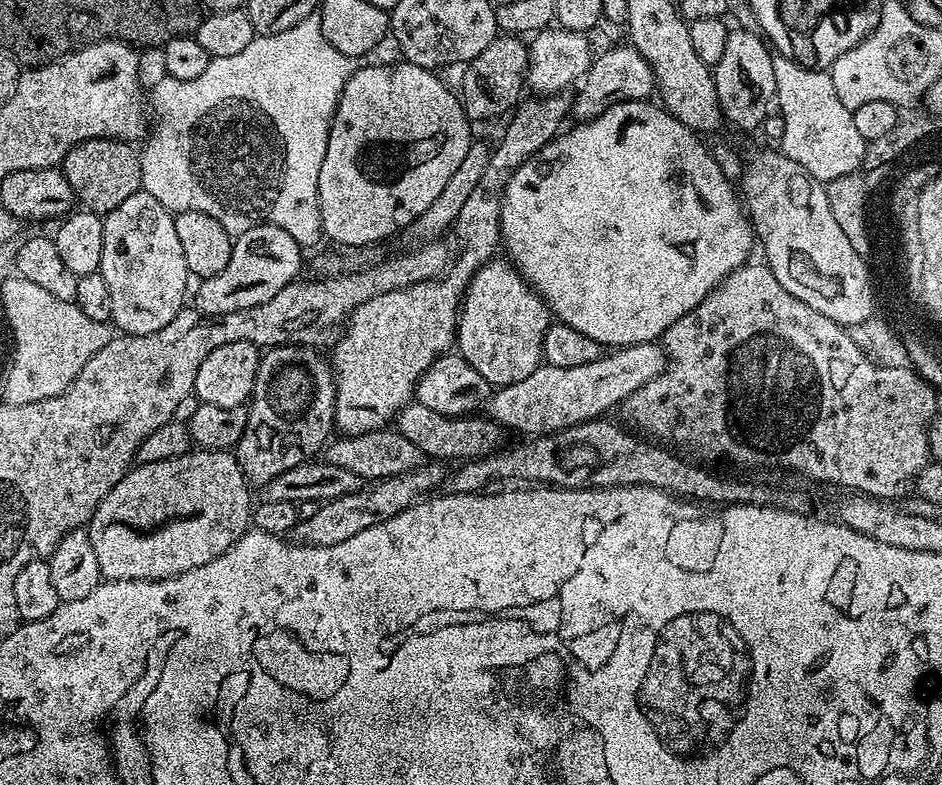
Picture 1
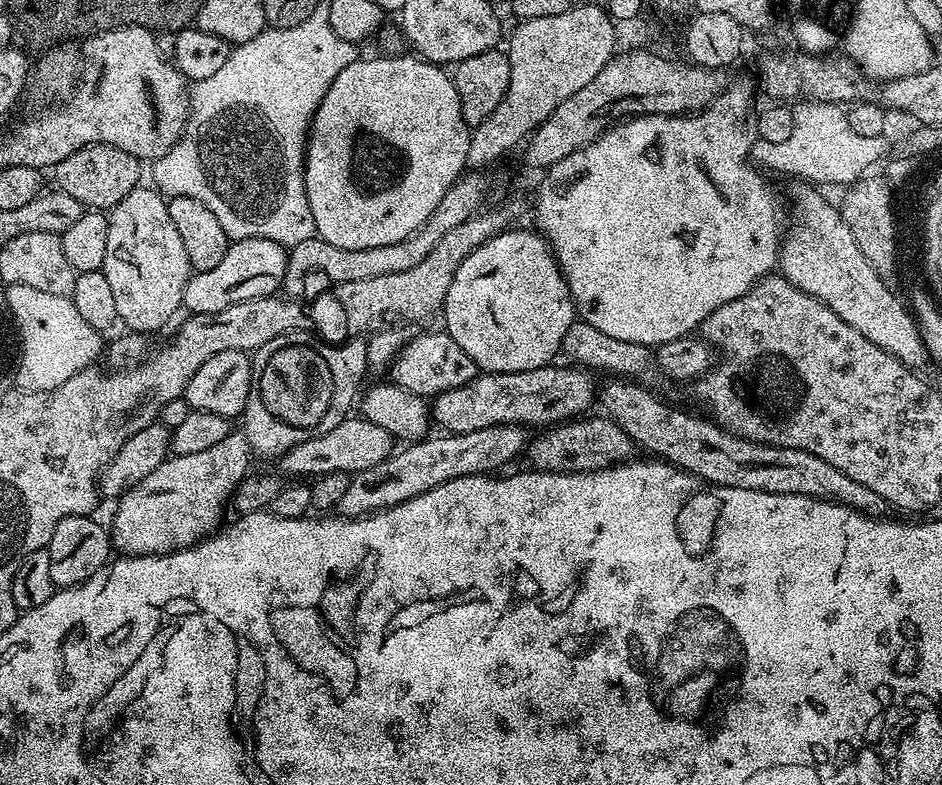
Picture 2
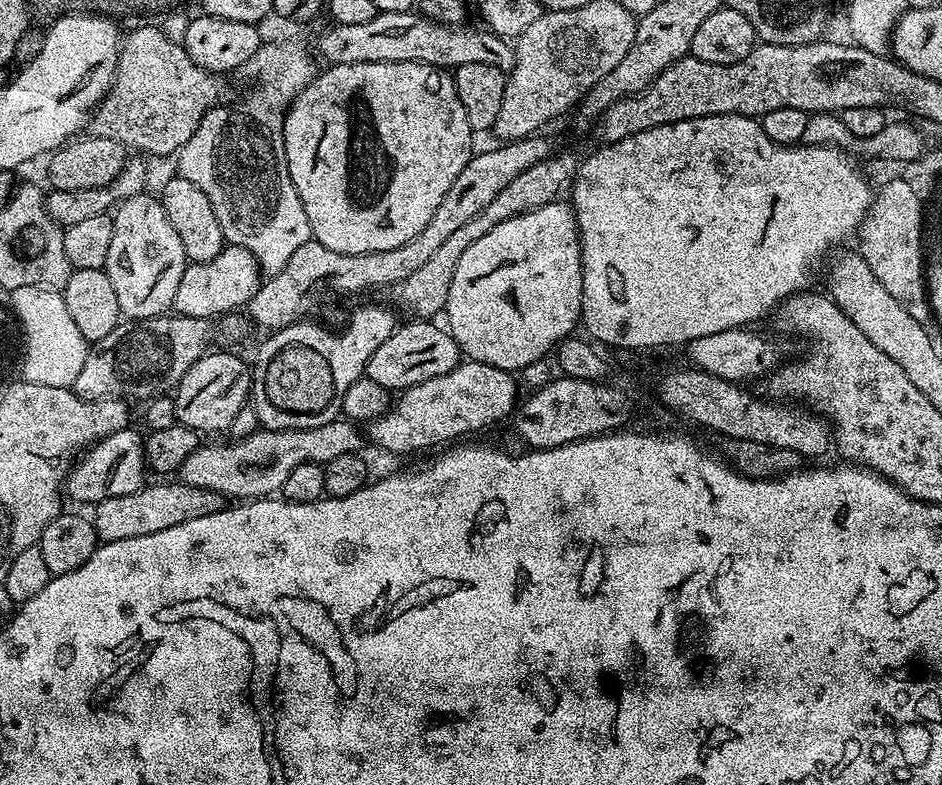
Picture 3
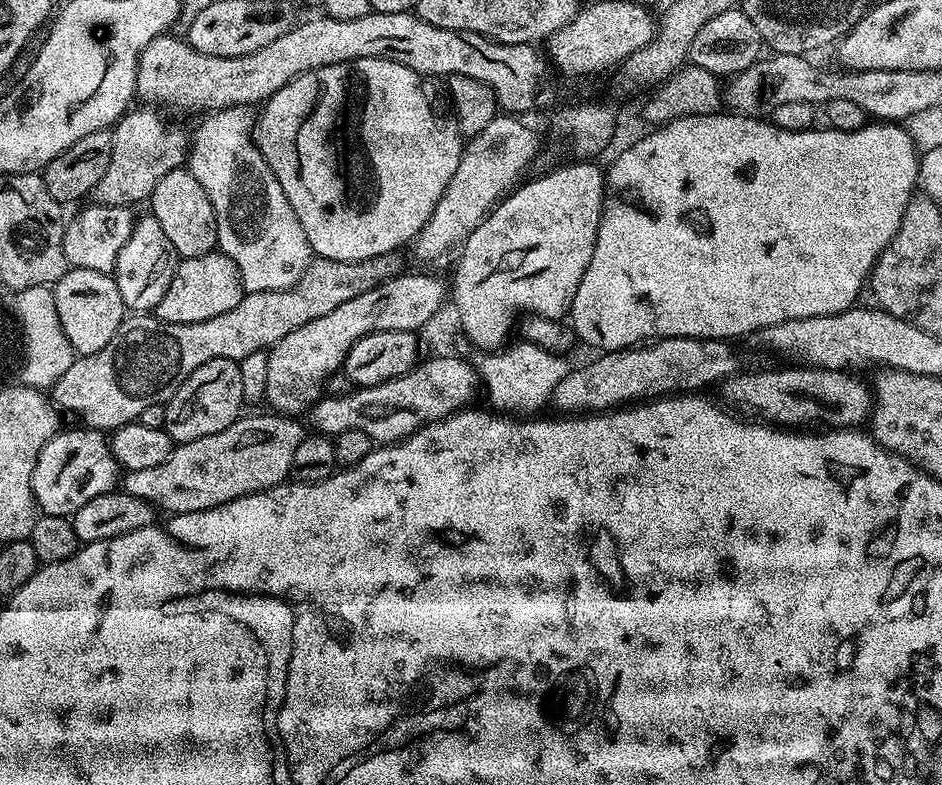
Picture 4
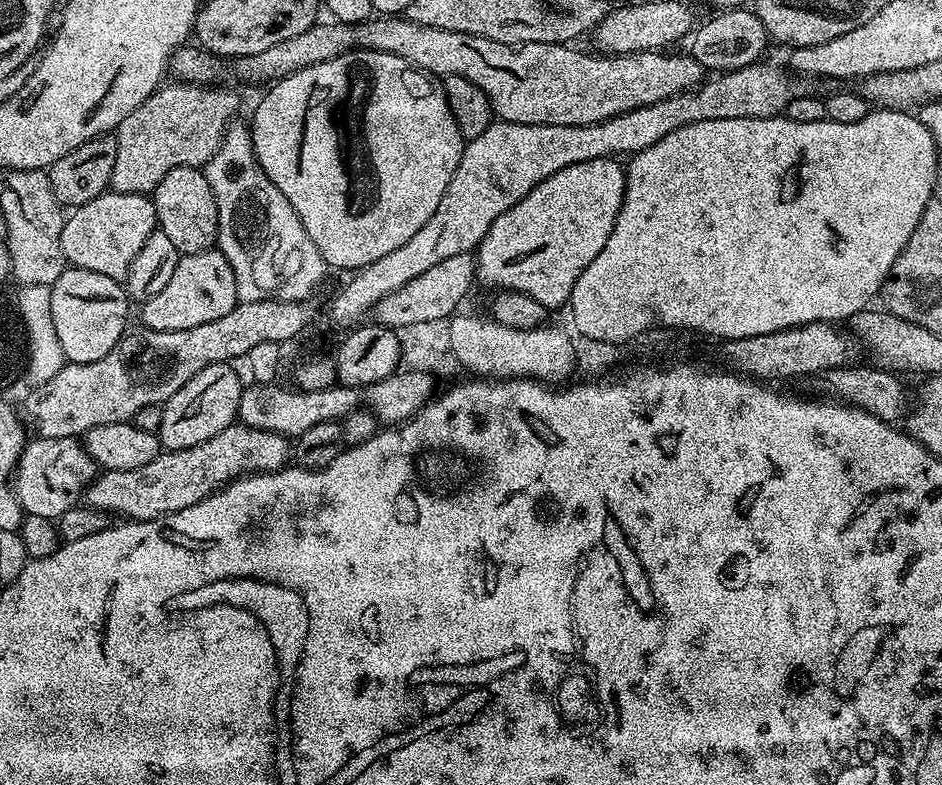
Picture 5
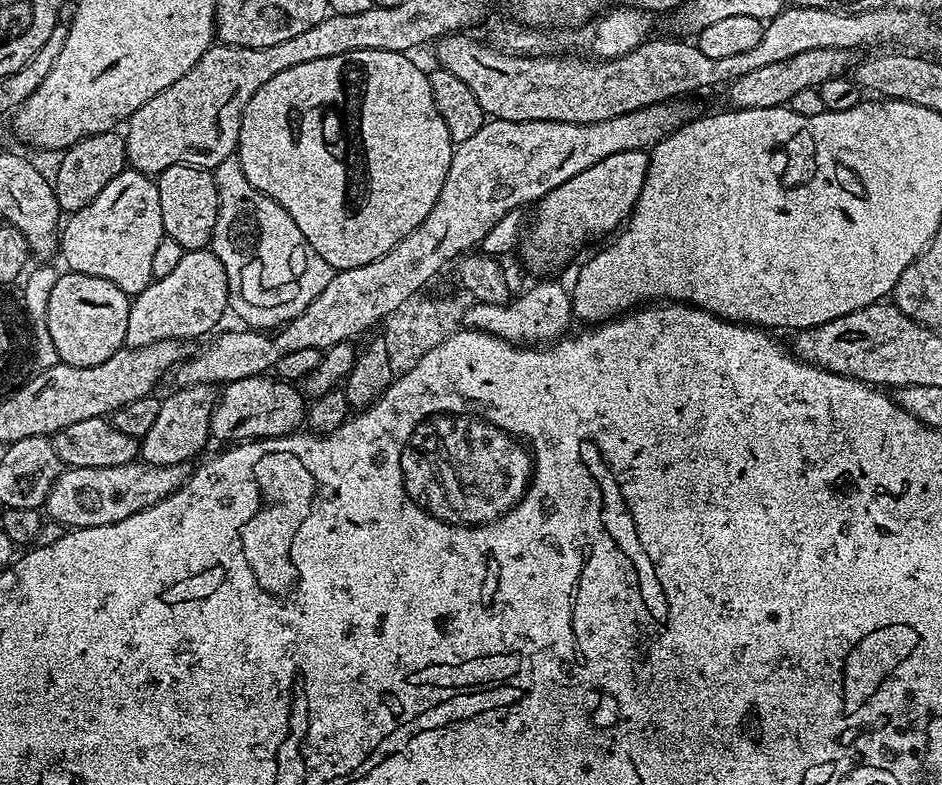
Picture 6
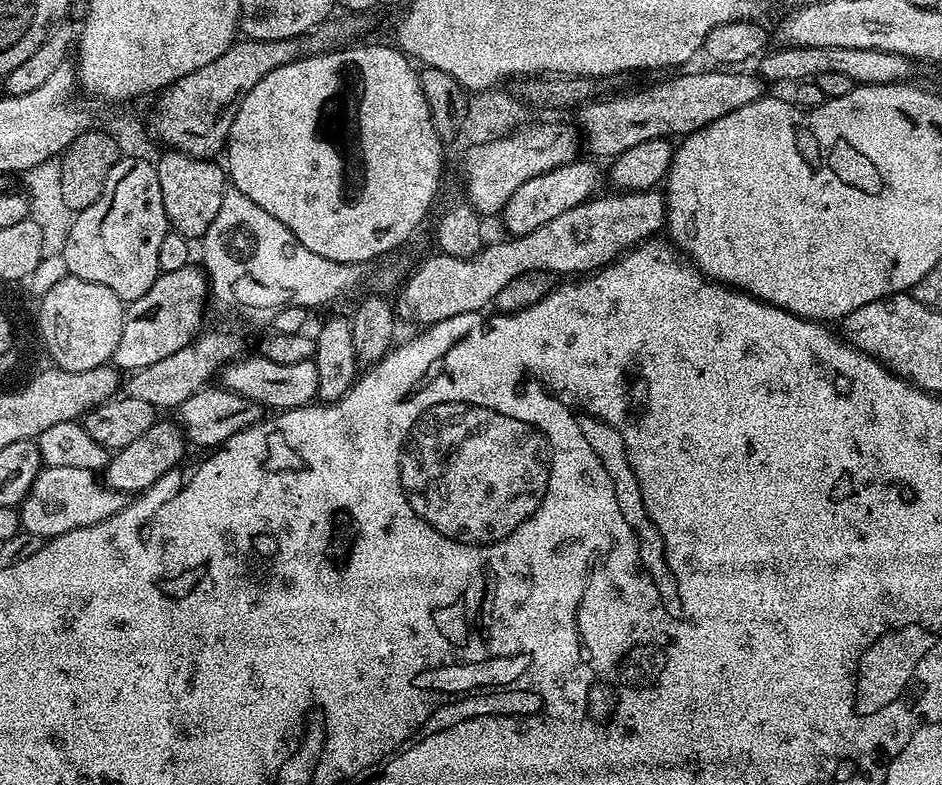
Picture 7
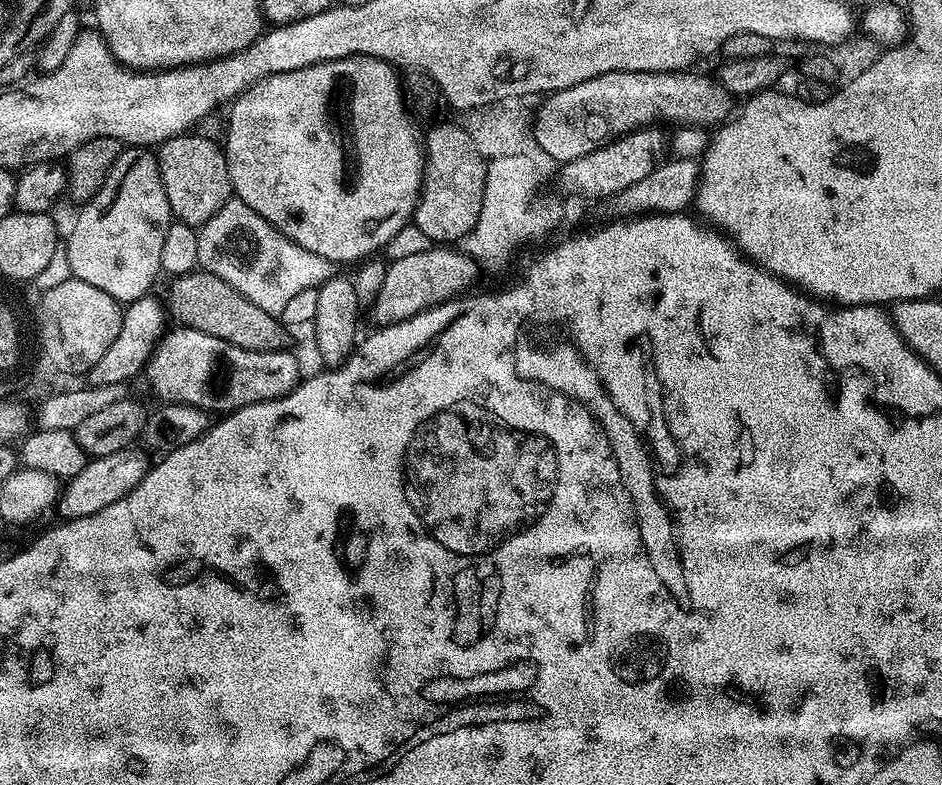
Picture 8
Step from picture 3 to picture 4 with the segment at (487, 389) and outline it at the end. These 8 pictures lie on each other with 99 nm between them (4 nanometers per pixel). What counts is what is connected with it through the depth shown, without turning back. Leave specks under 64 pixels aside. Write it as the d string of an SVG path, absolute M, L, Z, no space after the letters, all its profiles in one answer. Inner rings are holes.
M460 354L433 357L433 360L417 363L409 372L393 380L369 388L357 387L345 396L325 395L310 410L312 424L316 427L313 429L329 438L346 431L364 431L377 445L387 446L412 436L436 420L445 420L467 409L476 396L476 387L480 388L482 384L477 369L471 368Z

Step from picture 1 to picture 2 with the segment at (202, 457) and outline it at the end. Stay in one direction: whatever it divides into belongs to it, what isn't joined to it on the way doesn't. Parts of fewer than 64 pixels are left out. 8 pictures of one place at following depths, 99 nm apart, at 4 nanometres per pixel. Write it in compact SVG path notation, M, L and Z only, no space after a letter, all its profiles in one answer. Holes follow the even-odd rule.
M240 430L226 434L222 442L202 450L202 454L169 455L142 482L119 497L116 517L110 523L113 545L124 554L163 554L215 533L237 484L249 475L251 460L252 447Z

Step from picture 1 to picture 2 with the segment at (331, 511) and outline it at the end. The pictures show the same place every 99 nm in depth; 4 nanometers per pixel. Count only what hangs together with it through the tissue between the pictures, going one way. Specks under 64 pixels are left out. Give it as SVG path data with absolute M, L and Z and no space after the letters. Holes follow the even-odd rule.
M499 424L469 432L439 434L440 436L429 434L422 440L405 443L401 452L400 449L393 451L391 456L378 462L378 466L370 466L370 470L362 470L351 477L346 494L338 505L339 515L345 518L369 516L372 512L381 512L383 508L406 502L454 478L499 473L499 468L506 467L528 447L528 432L527 427L519 424Z

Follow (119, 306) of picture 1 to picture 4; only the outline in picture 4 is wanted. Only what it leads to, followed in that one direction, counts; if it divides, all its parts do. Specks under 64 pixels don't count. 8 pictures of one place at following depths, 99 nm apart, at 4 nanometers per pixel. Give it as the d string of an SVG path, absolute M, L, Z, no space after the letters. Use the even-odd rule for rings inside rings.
M150 214L137 219L132 226L130 238L126 238L126 246L118 254L114 279L118 286L118 294L122 294L125 309L132 314L148 314L162 302L162 294L166 294L166 286L170 286L170 278L174 278L174 270L178 257L174 246L170 246L170 238L162 234L162 226Z

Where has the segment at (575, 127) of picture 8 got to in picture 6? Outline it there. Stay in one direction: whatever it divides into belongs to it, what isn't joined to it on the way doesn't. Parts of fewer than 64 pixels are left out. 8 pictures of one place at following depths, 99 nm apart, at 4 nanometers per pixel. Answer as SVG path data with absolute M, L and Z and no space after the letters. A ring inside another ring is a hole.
M843 48L838 50L806 50L806 54L794 54L794 58L782 58L782 62L770 62L770 66L761 66L759 70L750 70L750 74L742 74L738 79L727 85L728 100L733 109L737 108L779 108L787 105L794 94L807 88L819 88L822 82L826 82L835 76L845 75L848 68L849 53Z

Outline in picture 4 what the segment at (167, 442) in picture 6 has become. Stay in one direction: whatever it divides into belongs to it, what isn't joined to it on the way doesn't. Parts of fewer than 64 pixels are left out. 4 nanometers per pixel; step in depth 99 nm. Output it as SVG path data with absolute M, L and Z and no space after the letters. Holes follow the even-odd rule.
M214 358L206 362L206 366L198 366L198 370L191 372L186 382L182 382L178 391L168 399L163 429L176 444L194 442L194 438L206 438L226 430L226 426L240 419L244 407L239 363L226 358Z

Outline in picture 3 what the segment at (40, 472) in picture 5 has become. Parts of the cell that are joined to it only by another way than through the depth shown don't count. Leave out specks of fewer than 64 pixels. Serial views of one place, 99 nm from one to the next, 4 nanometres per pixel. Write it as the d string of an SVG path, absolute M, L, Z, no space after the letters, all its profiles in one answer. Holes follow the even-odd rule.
M132 426L123 428L91 445L71 465L66 477L67 495L69 492L80 504L95 506L106 498L118 498L122 494L134 494L138 489L145 487L144 436L141 433L136 433L134 428Z

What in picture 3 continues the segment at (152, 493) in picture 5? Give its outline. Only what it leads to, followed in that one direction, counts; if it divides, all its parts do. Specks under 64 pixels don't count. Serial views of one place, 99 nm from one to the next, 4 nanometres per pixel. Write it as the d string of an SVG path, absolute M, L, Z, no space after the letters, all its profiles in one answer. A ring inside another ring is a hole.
M338 418L334 422L326 422L326 426L314 426L313 428L291 428L290 430L278 430L277 432L270 432L267 430L257 430L255 432L251 432L248 436L243 438L233 439L231 442L233 444L208 444L208 442L201 443L199 448L194 450L194 454L190 454L190 458L186 458L186 462L182 462L182 466L178 469L178 480L179 483L189 484L194 488L209 488L210 490L214 490L215 492L221 492L224 497L231 498L233 496L233 501L250 501L255 500L257 498L268 498L273 494L279 493L280 487L286 482L286 474L290 474L290 470L294 470L294 466L302 466L302 462L306 462L309 460L310 462L314 462L315 464L328 464L332 459L338 458L339 455L342 454L350 454L350 453L359 453L361 451L360 448L360 436L362 440L362 432L360 432L355 423L347 418Z

